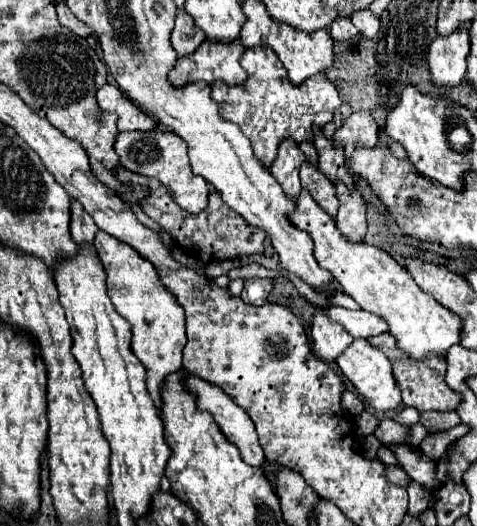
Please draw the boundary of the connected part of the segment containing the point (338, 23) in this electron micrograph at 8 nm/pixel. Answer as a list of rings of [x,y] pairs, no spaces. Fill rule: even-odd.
[[[337,16],[337,20],[333,20],[329,32],[331,32],[333,40],[337,40],[337,42],[349,40],[349,38],[353,38],[353,36],[359,34],[357,28],[351,24],[351,20],[347,16]]]

